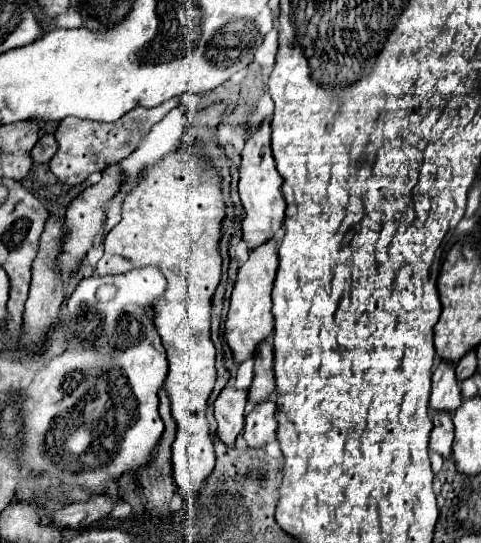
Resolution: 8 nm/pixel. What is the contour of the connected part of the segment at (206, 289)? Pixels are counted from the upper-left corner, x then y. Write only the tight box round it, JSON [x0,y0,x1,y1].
[97,149,223,519]

